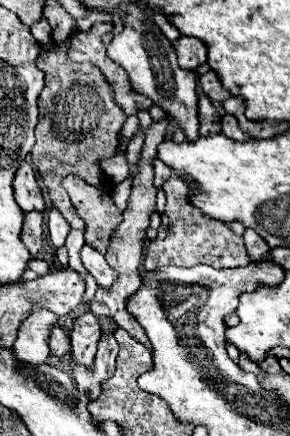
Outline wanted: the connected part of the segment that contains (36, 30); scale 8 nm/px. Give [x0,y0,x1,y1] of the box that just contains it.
[30,16,52,44]

